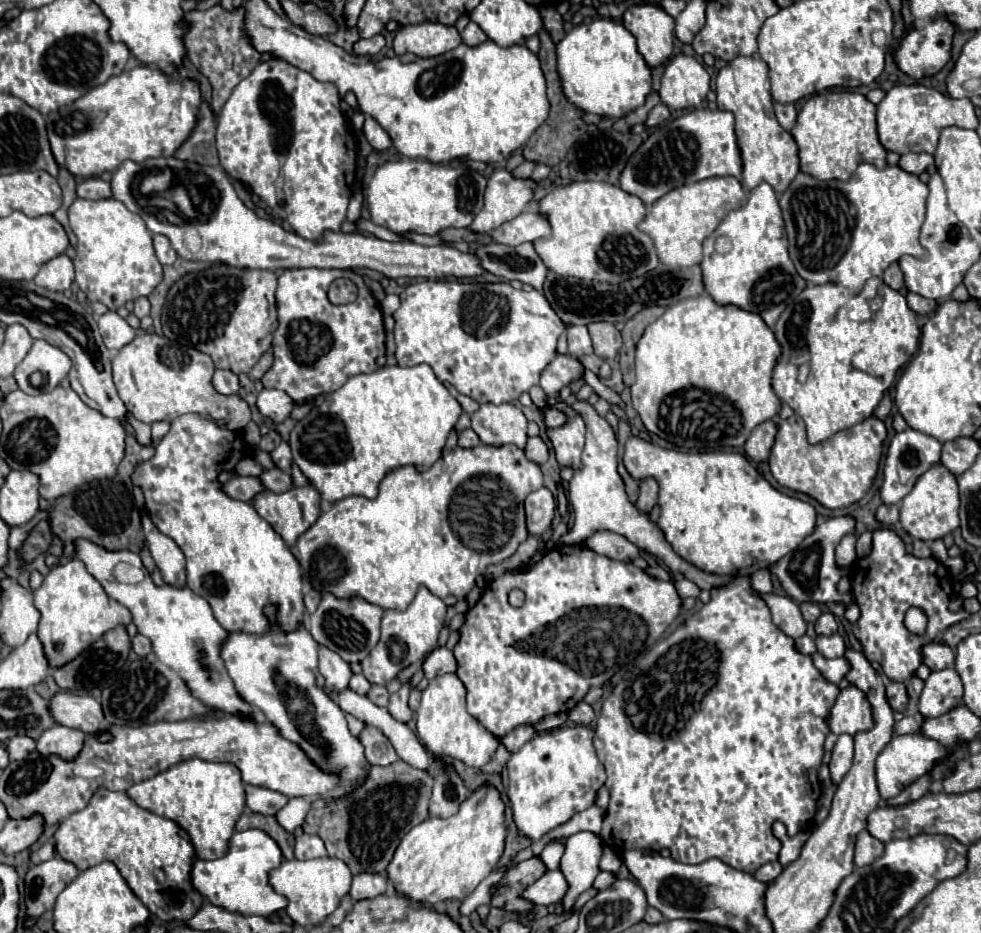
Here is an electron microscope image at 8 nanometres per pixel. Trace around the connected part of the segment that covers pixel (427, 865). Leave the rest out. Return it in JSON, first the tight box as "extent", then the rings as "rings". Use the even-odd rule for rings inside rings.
{"extent":[387,786,505,904],"rings":[[[479,786],[467,796],[467,800],[459,806],[459,812],[449,818],[429,816],[425,822],[413,826],[401,840],[395,850],[395,856],[387,868],[387,876],[395,884],[395,890],[405,894],[411,902],[421,904],[437,904],[441,900],[463,900],[471,894],[483,878],[497,866],[503,850],[505,850],[505,802],[501,792],[493,786]]]}

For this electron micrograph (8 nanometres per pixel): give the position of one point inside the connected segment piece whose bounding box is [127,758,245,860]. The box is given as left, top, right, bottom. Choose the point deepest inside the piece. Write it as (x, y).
(205, 798)

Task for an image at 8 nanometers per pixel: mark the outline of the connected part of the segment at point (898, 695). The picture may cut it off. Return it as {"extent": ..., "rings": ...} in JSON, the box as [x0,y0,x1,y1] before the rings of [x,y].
{"extent":[887,682,909,714],"rings":[[[889,682],[887,684],[887,700],[889,700],[889,704],[891,704],[891,708],[895,712],[905,714],[907,704],[909,704],[909,696],[907,696],[905,684],[903,682]]]}

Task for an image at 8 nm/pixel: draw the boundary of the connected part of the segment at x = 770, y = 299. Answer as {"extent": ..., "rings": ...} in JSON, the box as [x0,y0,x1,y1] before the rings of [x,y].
{"extent":[701,182,797,328],"rings":[[[767,182],[753,188],[747,204],[731,210],[705,240],[701,270],[705,290],[717,304],[735,304],[743,310],[759,314],[769,328],[775,326],[795,290],[797,270],[787,254],[785,224],[777,194]]]}

